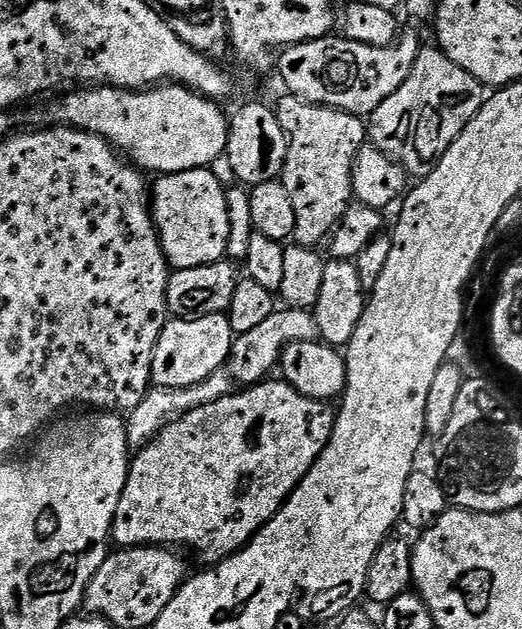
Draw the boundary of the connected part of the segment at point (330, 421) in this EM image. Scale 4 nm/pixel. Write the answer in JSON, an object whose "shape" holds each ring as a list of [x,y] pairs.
{"shape":[[[268,379],[260,384],[244,388],[242,391],[233,391],[229,396],[217,399],[213,403],[205,403],[188,413],[182,413],[155,436],[152,441],[138,450],[139,453],[130,458],[127,470],[125,491],[121,491],[121,503],[117,503],[115,518],[111,524],[111,536],[114,544],[119,547],[138,547],[140,545],[162,545],[164,547],[183,547],[188,545],[195,549],[195,553],[207,567],[214,567],[227,557],[244,549],[251,542],[252,537],[259,532],[273,515],[291,498],[291,492],[305,479],[305,475],[317,463],[317,459],[325,451],[329,439],[333,435],[336,410],[328,402],[315,401],[298,393],[295,388],[282,379]]]}

